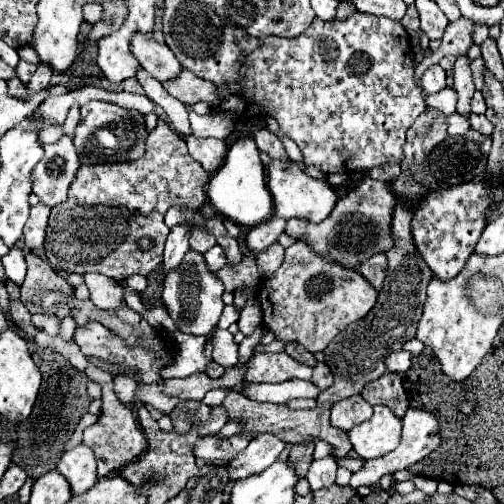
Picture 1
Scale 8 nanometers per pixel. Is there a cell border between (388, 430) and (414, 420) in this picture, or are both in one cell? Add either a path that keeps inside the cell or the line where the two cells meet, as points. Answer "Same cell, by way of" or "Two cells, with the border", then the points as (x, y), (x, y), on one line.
Two cells, with the border (365, 461), (380, 458), (380, 456), (386, 455), (396, 448), (401, 440), (403, 417)

